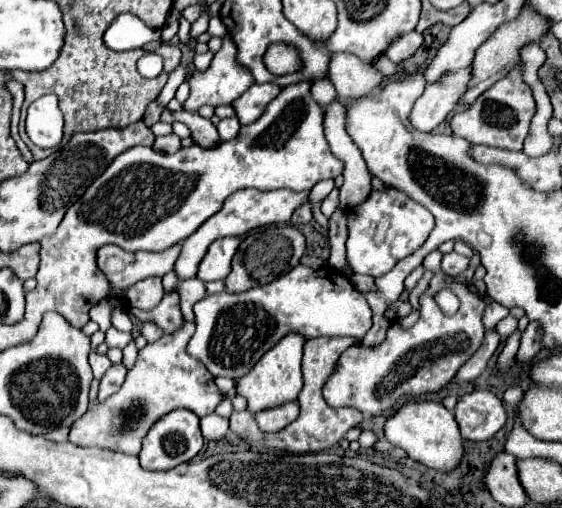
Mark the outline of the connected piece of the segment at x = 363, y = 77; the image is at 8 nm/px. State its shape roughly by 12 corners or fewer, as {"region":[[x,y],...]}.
{"region":[[342,52],[330,56],[328,78],[344,98],[382,84],[374,66]]}

